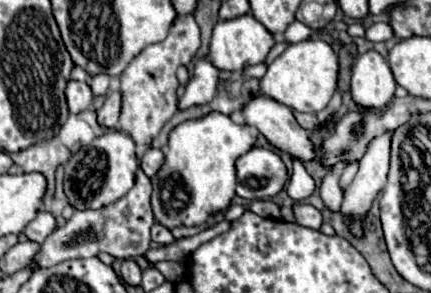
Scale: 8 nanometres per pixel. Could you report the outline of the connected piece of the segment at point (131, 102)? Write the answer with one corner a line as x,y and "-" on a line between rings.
177,16
163,42
147,46
121,74
121,116
119,126
137,146
137,162
157,138
165,122
177,112
177,68
187,66
199,50
199,26
193,16

